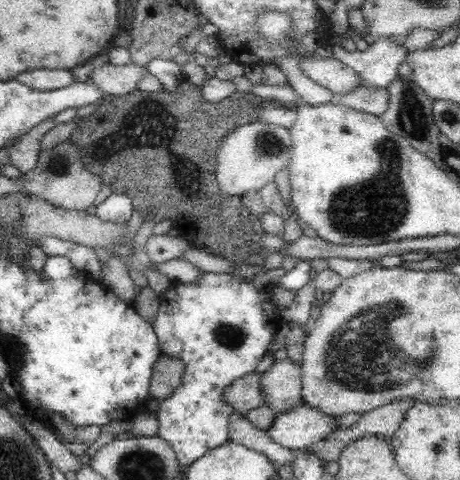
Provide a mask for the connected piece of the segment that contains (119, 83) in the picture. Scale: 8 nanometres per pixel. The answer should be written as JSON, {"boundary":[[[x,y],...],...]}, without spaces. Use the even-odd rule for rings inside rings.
{"boundary":[[[131,62],[125,66],[105,64],[96,68],[89,78],[92,78],[104,95],[123,96],[135,89],[145,72],[146,67]]]}

